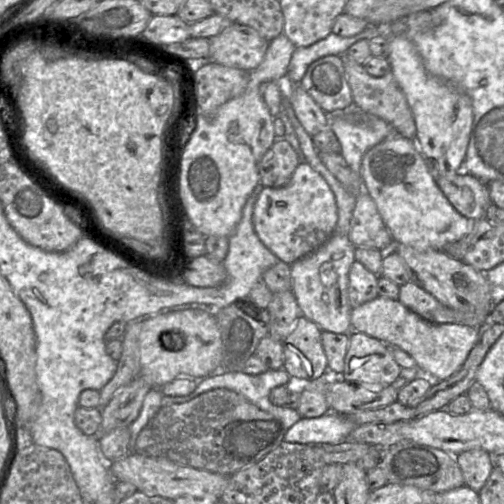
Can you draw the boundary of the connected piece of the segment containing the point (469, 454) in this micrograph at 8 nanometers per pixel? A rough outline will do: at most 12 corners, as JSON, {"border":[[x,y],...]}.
{"border":[[483,449],[454,455],[464,483],[479,492],[494,468]]}

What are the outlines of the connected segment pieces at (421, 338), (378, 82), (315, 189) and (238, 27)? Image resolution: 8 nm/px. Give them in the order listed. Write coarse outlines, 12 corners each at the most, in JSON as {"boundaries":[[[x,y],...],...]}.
{"boundaries":[[[378,296],[353,328],[397,346],[434,381],[458,372],[478,328],[430,323]],[[342,58],[353,106],[416,140],[416,125],[392,71],[369,75]],[[301,162],[254,206],[261,242],[293,264],[335,232],[325,179]],[[232,24],[208,39],[208,61],[245,71],[270,43]]]}

